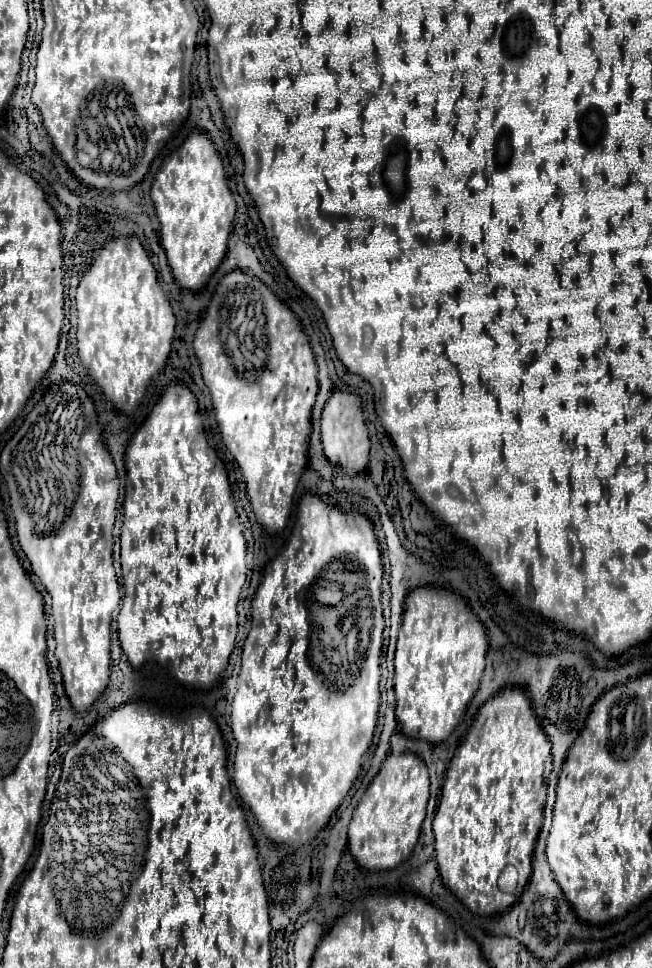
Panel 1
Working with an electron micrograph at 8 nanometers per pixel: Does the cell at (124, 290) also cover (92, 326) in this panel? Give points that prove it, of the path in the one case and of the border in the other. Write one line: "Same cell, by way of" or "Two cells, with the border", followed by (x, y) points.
Same cell, by way of (117, 294), (103, 330)

